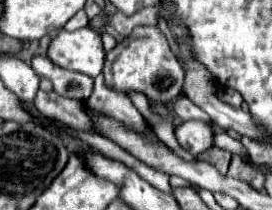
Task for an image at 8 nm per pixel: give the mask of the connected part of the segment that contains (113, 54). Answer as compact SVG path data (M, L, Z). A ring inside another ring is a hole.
M135 27L129 37L125 37L107 53L103 77L113 91L137 91L151 101L169 103L181 93L185 71L175 59L169 39L161 33L159 27Z

